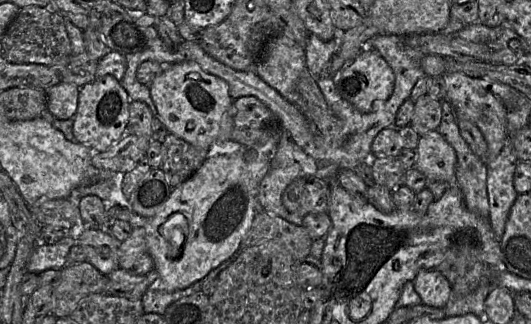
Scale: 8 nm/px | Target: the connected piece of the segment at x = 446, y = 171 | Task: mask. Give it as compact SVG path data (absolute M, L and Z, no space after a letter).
M437 130L422 135L415 150L417 158L414 167L430 181L455 182L456 153Z

